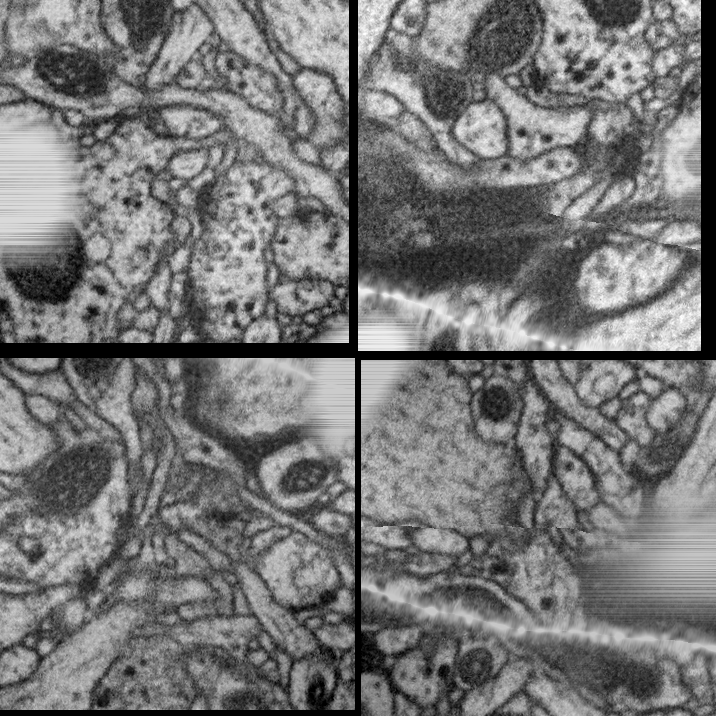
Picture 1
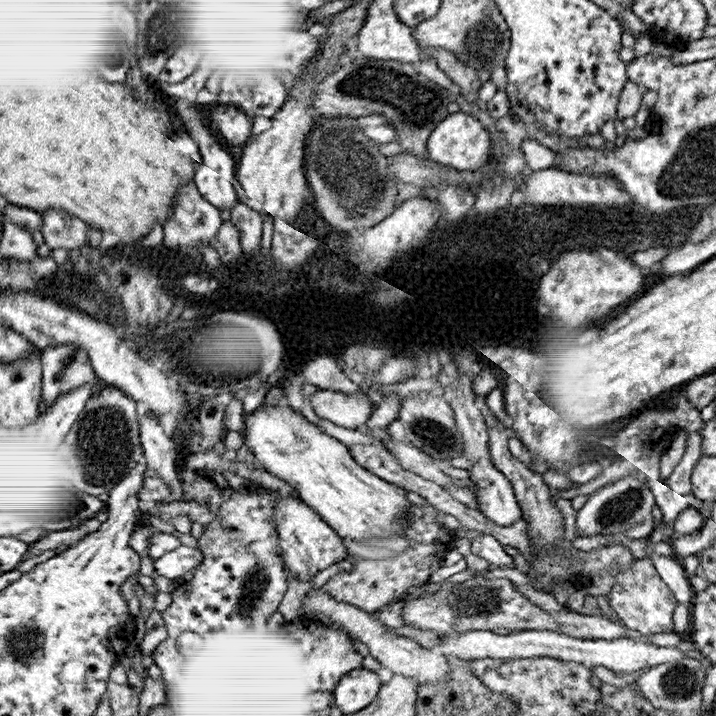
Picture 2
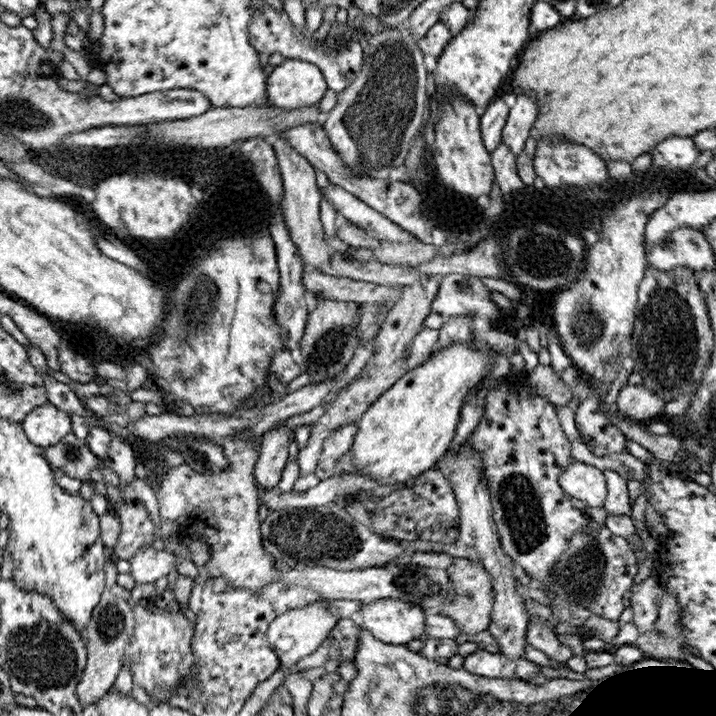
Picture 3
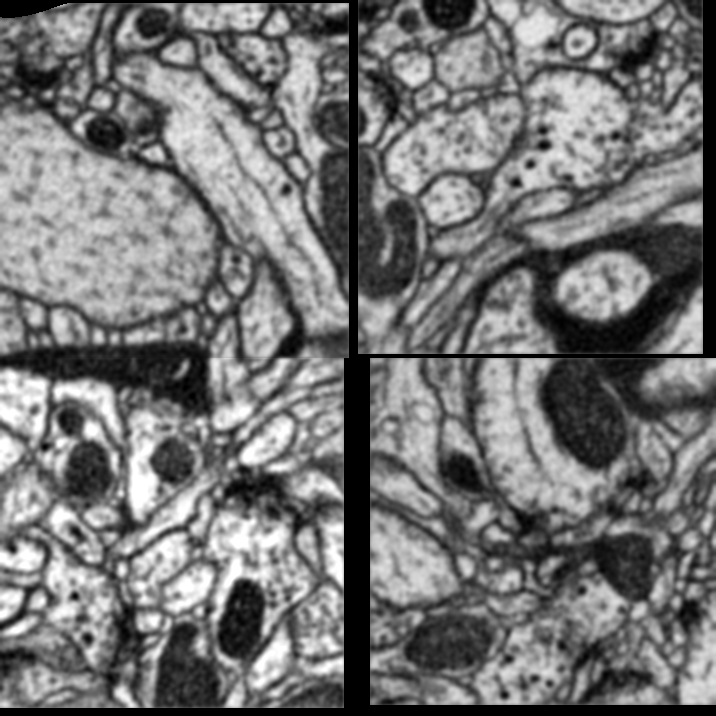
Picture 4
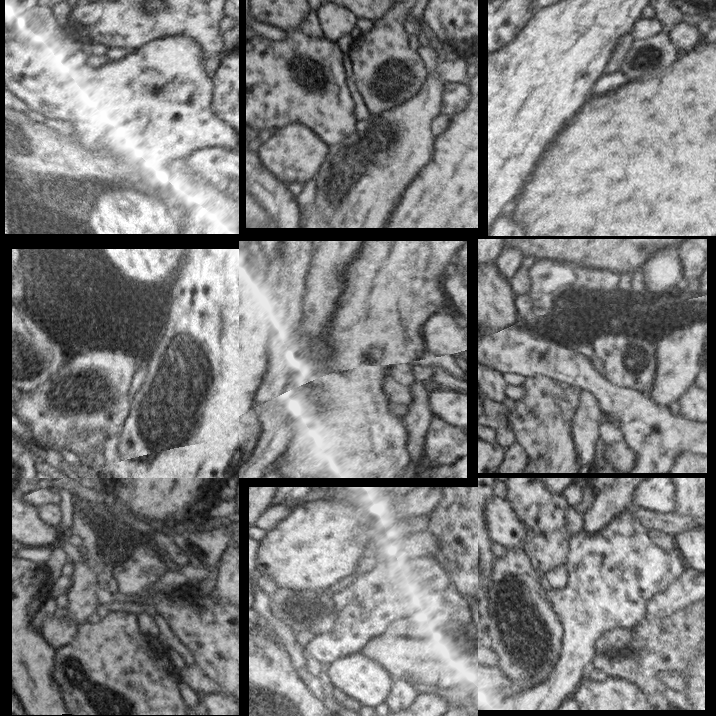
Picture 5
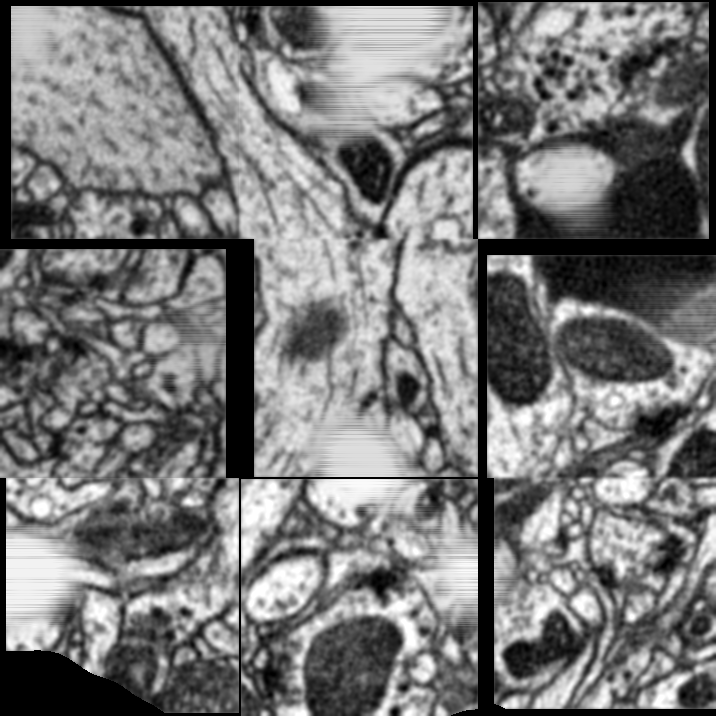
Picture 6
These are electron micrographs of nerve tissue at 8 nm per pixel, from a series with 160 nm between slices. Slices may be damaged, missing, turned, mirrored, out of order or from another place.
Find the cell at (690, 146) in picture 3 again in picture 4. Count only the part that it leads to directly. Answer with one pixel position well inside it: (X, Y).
(71, 331)

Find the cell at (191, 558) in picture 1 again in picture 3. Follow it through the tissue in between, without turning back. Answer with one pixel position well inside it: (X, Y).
(405, 319)

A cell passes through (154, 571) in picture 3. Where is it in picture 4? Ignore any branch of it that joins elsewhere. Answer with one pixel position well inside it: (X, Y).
(660, 674)

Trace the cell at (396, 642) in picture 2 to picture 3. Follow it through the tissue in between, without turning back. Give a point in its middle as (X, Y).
(294, 633)

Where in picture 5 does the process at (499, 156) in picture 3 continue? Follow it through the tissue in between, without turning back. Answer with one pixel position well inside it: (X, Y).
(488, 380)

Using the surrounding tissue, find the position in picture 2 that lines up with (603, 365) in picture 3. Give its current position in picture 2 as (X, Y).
(161, 462)

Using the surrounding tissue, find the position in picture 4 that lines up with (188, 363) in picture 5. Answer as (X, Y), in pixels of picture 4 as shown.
(567, 384)

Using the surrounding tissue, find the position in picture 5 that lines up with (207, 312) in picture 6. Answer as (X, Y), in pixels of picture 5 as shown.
(439, 379)

